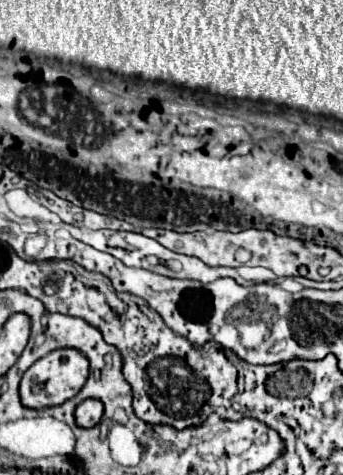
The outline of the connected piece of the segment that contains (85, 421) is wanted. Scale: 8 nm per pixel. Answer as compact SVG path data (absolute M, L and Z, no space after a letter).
M83 400L75 410L75 422L79 428L93 428L103 416L103 404L99 400Z

